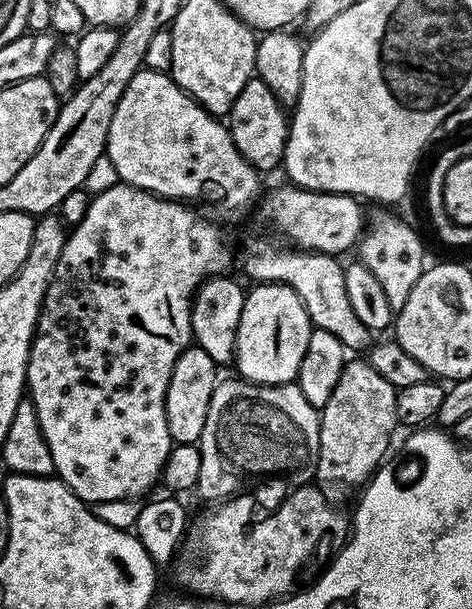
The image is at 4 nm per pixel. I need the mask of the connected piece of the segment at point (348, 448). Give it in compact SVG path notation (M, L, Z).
M352 357L345 362L342 377L338 377L338 385L334 385L334 393L330 393L330 401L326 401L326 405L320 411L320 448L318 465L314 472L317 480L320 478L328 483L345 483L348 487L358 486L357 488L367 484L376 474L377 467L385 462L389 454L388 446L392 443L392 434L398 430L396 393L397 387L386 381L386 378L382 377L368 361L363 358L360 360L360 357Z

